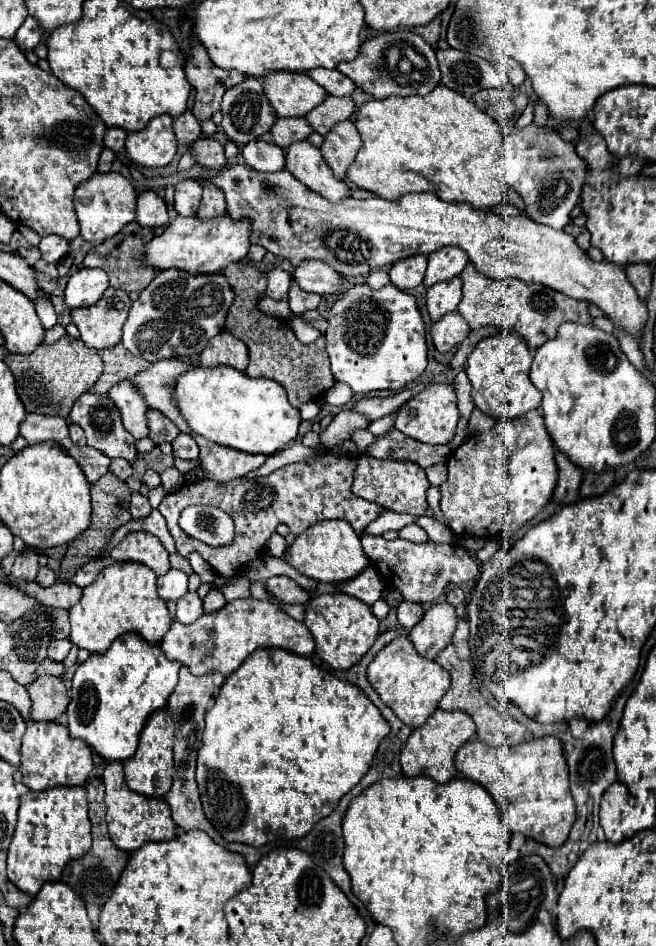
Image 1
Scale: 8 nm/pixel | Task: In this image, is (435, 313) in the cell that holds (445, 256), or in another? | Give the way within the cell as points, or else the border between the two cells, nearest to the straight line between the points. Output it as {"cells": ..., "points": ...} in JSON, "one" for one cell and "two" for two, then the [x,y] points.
{"cells":"two","points":[[427,287],[431,287],[432,285],[439,283],[440,281],[447,281],[453,279],[454,277],[460,276]]}

